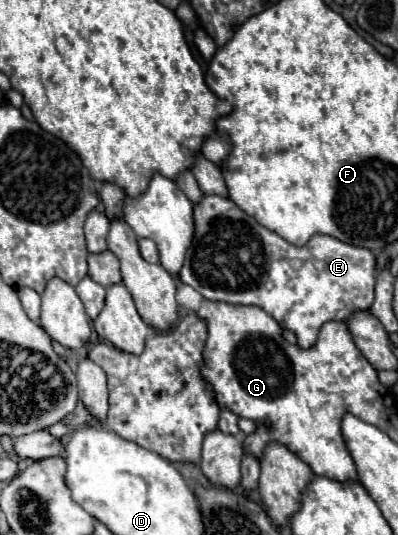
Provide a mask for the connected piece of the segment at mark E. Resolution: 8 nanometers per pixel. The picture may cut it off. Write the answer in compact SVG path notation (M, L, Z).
M202 195L202 199L198 203L194 203L194 241L190 243L190 247L186 249L186 257L184 257L184 265L178 273L178 279L180 283L184 285L190 285L192 289L196 289L204 299L208 301L224 301L224 303L240 303L240 305L260 305L266 313L270 313L282 327L290 329L296 333L298 337L298 345L308 349L314 345L316 341L316 335L318 335L318 329L326 323L326 321L334 321L336 317L342 317L348 319L352 311L356 309L370 309L372 301L374 301L374 285L376 285L376 253L370 251L370 249L362 249L362 247L354 247L354 245L348 245L348 243L342 243L330 235L314 235L304 247L296 247L292 243L288 243L286 239L282 239L280 235L272 233L270 229L266 229L264 225L260 225L254 217L246 215L242 209L236 207L236 203L228 197L220 197L220 195Z

